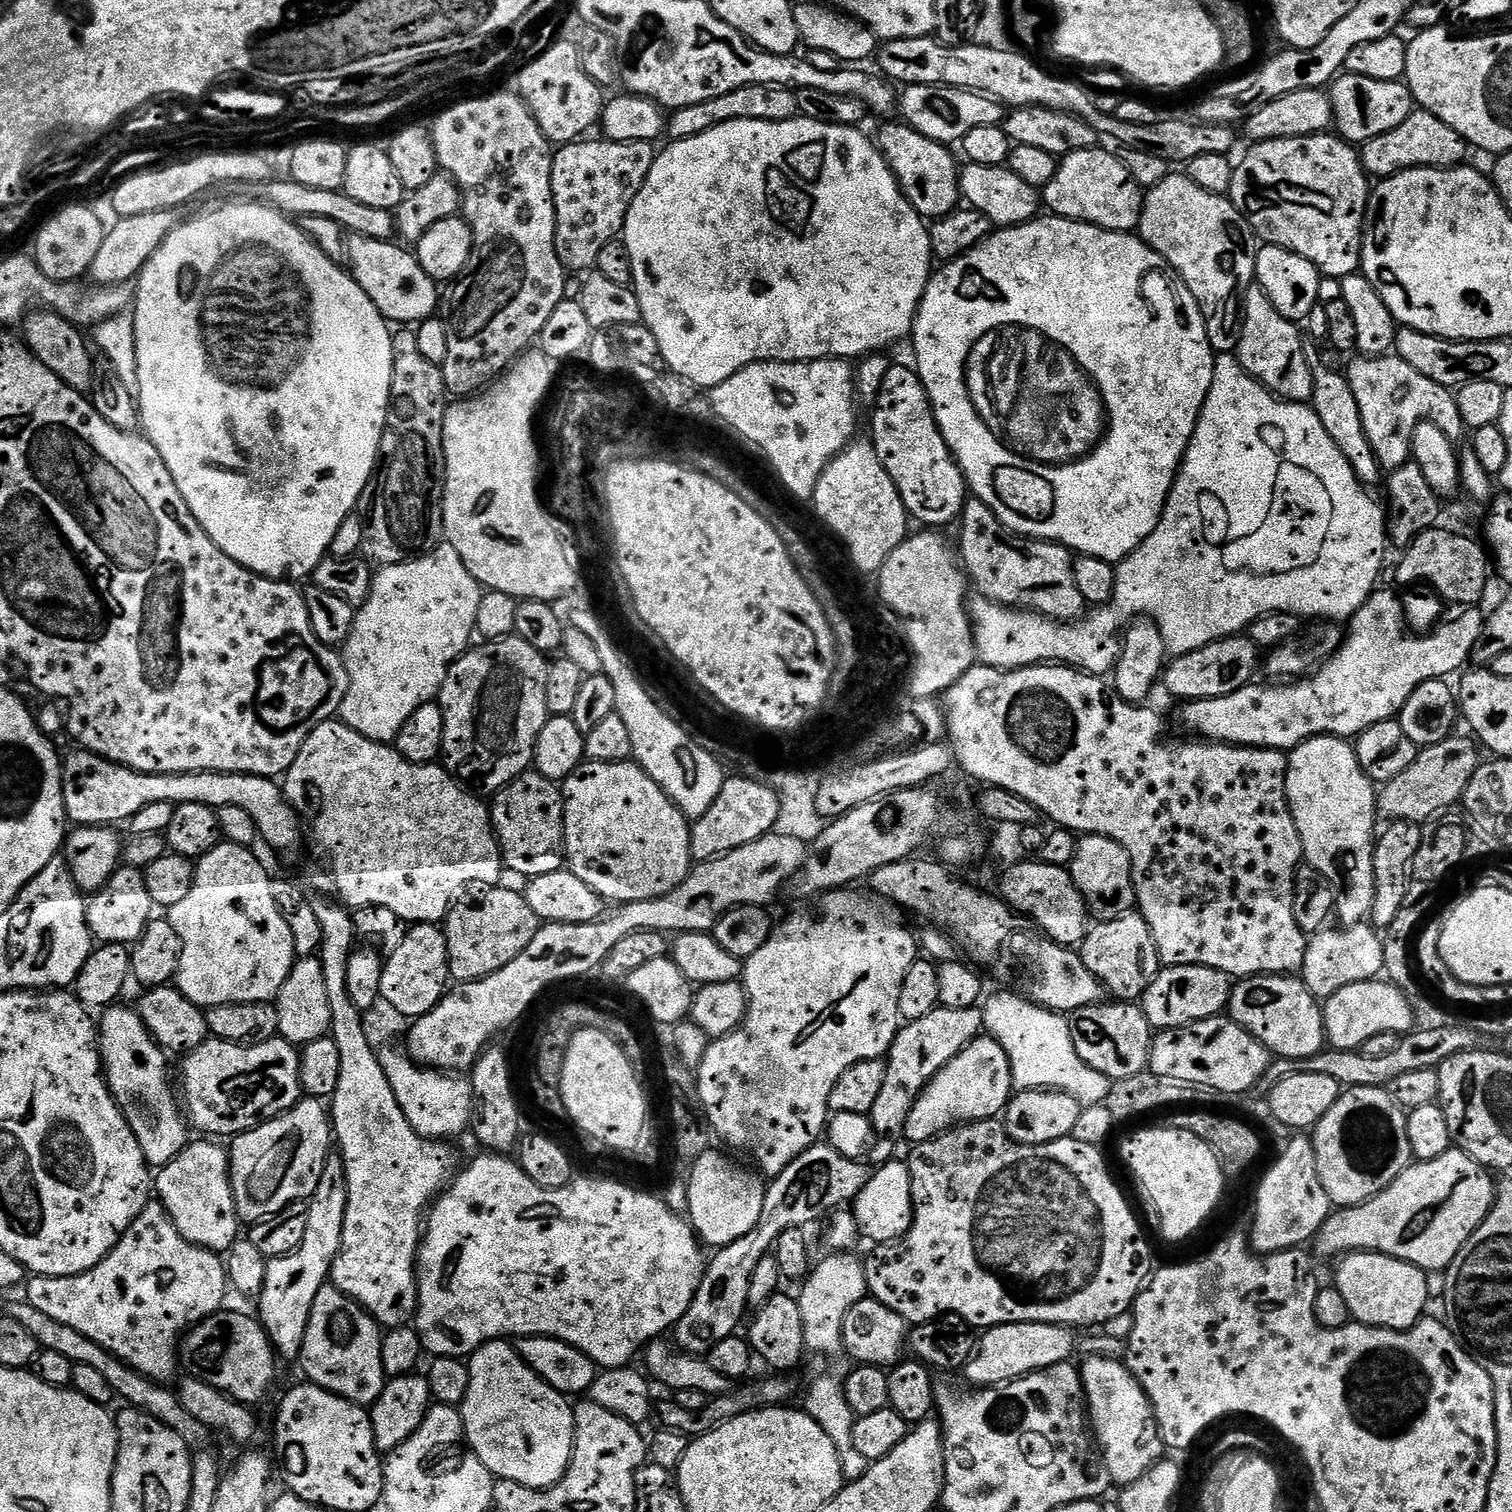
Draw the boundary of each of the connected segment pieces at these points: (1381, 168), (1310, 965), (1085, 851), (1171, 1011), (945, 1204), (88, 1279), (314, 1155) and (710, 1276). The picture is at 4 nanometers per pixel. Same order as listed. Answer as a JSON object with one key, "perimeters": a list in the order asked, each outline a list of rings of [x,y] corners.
{"perimeters":[[[[1413,110],[1410,118],[1378,138],[1370,138],[1359,149],[1360,160],[1364,170],[1372,178],[1387,178],[1407,168],[1454,168],[1465,163],[1470,153],[1470,145],[1459,134],[1450,130],[1446,122],[1434,118],[1434,114],[1423,110]]],[[[1371,923],[1332,927],[1325,927],[1307,937],[1306,954],[1298,973],[1310,994],[1314,994],[1321,1002],[1338,994],[1342,986],[1374,980],[1384,972],[1384,941],[1381,933]]],[[[1085,835],[1076,845],[1070,865],[1072,881],[1088,903],[1089,913],[1097,921],[1113,920],[1136,908],[1136,891],[1132,881],[1130,854],[1105,836]]],[[[1164,966],[1154,978],[1154,982],[1150,982],[1150,986],[1144,991],[1138,1003],[1140,1009],[1146,1014],[1148,1025],[1153,1030],[1184,1028],[1187,1024],[1196,1024],[1199,1020],[1221,1015],[1227,1009],[1232,986],[1233,981],[1225,972],[1219,972],[1213,968],[1203,968],[1202,966],[1174,966],[1170,968]]],[[[999,1119],[991,1120],[973,1120],[970,1124],[961,1124],[949,1131],[943,1132],[941,1136],[936,1136],[932,1140],[927,1140],[921,1144],[915,1145],[911,1149],[912,1153],[906,1159],[906,1165],[909,1170],[909,1178],[912,1183],[912,1202],[913,1202],[913,1222],[909,1228],[909,1232],[905,1236],[897,1240],[896,1243],[887,1243],[879,1245],[875,1249],[877,1251],[869,1260],[863,1261],[864,1273],[866,1274],[866,1282],[868,1283],[868,1291],[871,1299],[882,1302],[882,1306],[886,1306],[890,1310],[894,1310],[894,1314],[898,1314],[909,1325],[925,1324],[928,1320],[934,1320],[938,1316],[954,1315],[960,1317],[965,1325],[971,1326],[973,1329],[987,1330],[996,1328],[1000,1324],[1063,1324],[1073,1330],[1081,1330],[1080,1328],[1088,1328],[1091,1324],[1103,1326],[1106,1322],[1110,1322],[1110,1318],[1118,1318],[1118,1314],[1129,1311],[1135,1304],[1137,1296],[1143,1290],[1144,1285],[1148,1283],[1153,1271],[1152,1265],[1152,1248],[1144,1241],[1144,1232],[1140,1229],[1140,1224],[1136,1221],[1136,1216],[1132,1213],[1132,1208],[1128,1205],[1128,1200],[1124,1197],[1122,1189],[1116,1185],[1114,1177],[1108,1173],[1108,1164],[1104,1161],[1104,1156],[1100,1153],[1101,1149],[1095,1144],[1087,1144],[1086,1142],[1078,1142],[1071,1136],[1063,1136],[1060,1140],[1054,1142],[1046,1142],[1045,1144],[1019,1144],[1014,1142],[1014,1138],[1010,1138],[1010,1134],[1004,1129],[1003,1123]]],[[[156,1198],[149,1199],[148,1204],[142,1210],[142,1214],[138,1214],[138,1218],[134,1218],[134,1222],[124,1231],[120,1241],[112,1247],[106,1258],[102,1258],[102,1262],[98,1262],[98,1266],[94,1266],[77,1276],[33,1275],[27,1281],[27,1288],[28,1296],[26,1296],[26,1300],[27,1303],[34,1306],[34,1310],[42,1310],[42,1314],[56,1319],[57,1322],[64,1323],[65,1326],[71,1326],[74,1330],[78,1330],[78,1334],[86,1334],[86,1338],[90,1338],[90,1342],[98,1342],[98,1346],[102,1346],[110,1354],[114,1354],[119,1360],[129,1364],[135,1372],[141,1372],[143,1376],[148,1376],[157,1382],[168,1382],[168,1379],[175,1374],[176,1368],[178,1372],[178,1341],[193,1324],[205,1320],[207,1316],[212,1316],[215,1312],[221,1311],[225,1307],[224,1295],[230,1292],[228,1269],[225,1261],[208,1248],[194,1246],[190,1242],[186,1242],[186,1238],[182,1238],[182,1234],[178,1234],[178,1226],[174,1226],[168,1211],[162,1207],[159,1199]]],[[[311,1098],[300,1103],[273,1120],[266,1120],[257,1128],[231,1137],[228,1148],[228,1173],[234,1190],[236,1212],[245,1225],[259,1224],[269,1216],[277,1216],[287,1204],[311,1200],[314,1190],[318,1190],[318,1178],[322,1178],[322,1166],[328,1160],[334,1144],[334,1133],[330,1123],[330,1112],[325,1101]]],[[[817,1142],[798,1154],[782,1174],[771,1177],[764,1189],[762,1218],[758,1218],[758,1226],[754,1226],[750,1234],[742,1234],[738,1242],[730,1242],[719,1249],[713,1255],[716,1257],[707,1261],[694,1302],[690,1302],[690,1310],[686,1310],[674,1329],[674,1344],[679,1351],[703,1357],[715,1344],[722,1342],[722,1338],[730,1338],[739,1329],[736,1327],[740,1319],[749,1311],[750,1278],[754,1266],[775,1249],[777,1238],[786,1230],[809,1226],[854,1201],[861,1189],[861,1185],[856,1184],[856,1168],[857,1161],[847,1160],[827,1142]]]]}

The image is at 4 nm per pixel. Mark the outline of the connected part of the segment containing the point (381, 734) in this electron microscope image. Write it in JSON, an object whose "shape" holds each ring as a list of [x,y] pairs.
{"shape":[[[446,542],[401,564],[381,567],[373,575],[370,594],[362,607],[356,609],[352,629],[342,645],[348,689],[340,704],[339,719],[367,740],[392,744],[402,726],[406,726],[406,718],[418,706],[433,703],[439,697],[450,666],[473,643],[478,602],[483,597],[482,585],[466,570],[458,550]]]}

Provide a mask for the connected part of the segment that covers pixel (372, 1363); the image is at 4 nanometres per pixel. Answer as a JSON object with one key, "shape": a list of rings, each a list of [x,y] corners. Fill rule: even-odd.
{"shape":[[[329,1282],[318,1290],[318,1298],[314,1298],[314,1306],[310,1310],[310,1322],[306,1326],[306,1338],[300,1351],[299,1367],[304,1367],[304,1372],[311,1383],[325,1388],[335,1396],[346,1398],[352,1404],[371,1406],[376,1403],[382,1394],[386,1377],[382,1366],[382,1339],[381,1325],[373,1320],[371,1314],[356,1300],[351,1300],[345,1292],[338,1290],[336,1285]]]}

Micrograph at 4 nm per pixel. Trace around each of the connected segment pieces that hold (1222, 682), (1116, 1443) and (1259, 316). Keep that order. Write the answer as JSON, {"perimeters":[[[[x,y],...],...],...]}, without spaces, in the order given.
{"perimeters":[[[[1237,634],[1227,636],[1225,640],[1215,640],[1206,646],[1202,646],[1193,652],[1187,652],[1181,656],[1169,659],[1166,664],[1166,671],[1162,676],[1163,687],[1168,687],[1168,692],[1172,696],[1177,696],[1180,702],[1190,700],[1201,700],[1202,698],[1218,698],[1226,694],[1234,694],[1234,690],[1244,688],[1247,684],[1253,683],[1256,667],[1262,664],[1262,652],[1257,648],[1253,640],[1247,635]]],[[[1089,1355],[1084,1361],[1079,1370],[1090,1431],[1104,1458],[1106,1470],[1113,1485],[1127,1486],[1138,1482],[1138,1478],[1160,1463],[1166,1452],[1152,1403],[1132,1376],[1127,1363],[1094,1355]]],[[[1253,286],[1249,288],[1244,296],[1244,311],[1242,313],[1242,323],[1240,326],[1240,345],[1236,347],[1235,355],[1240,361],[1240,365],[1255,376],[1273,396],[1282,400],[1295,400],[1297,402],[1308,402],[1312,399],[1312,375],[1310,366],[1306,362],[1306,350],[1304,349],[1305,337],[1300,337],[1300,332],[1295,323],[1278,314],[1274,302],[1259,288]]]]}

